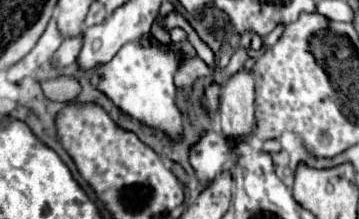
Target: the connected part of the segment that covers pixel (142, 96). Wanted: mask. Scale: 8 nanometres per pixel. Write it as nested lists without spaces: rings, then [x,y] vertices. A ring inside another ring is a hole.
[[[130,41],[108,63],[96,67],[96,75],[100,79],[96,89],[104,93],[128,117],[156,129],[170,141],[180,141],[184,137],[184,127],[182,113],[176,105],[174,85],[174,75],[180,69],[180,63],[182,55],[178,51],[166,49],[156,41]]]

